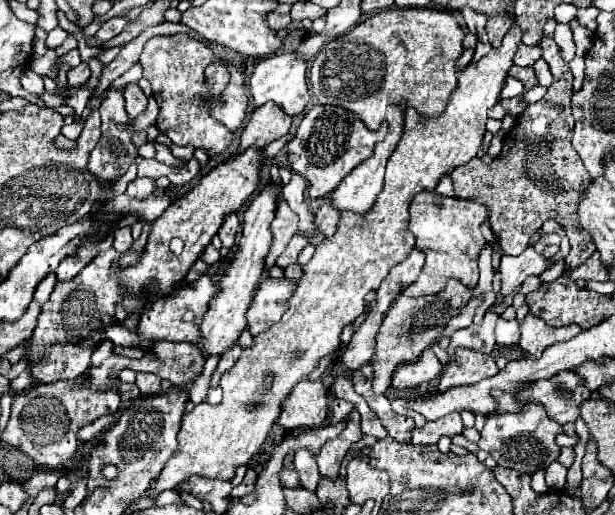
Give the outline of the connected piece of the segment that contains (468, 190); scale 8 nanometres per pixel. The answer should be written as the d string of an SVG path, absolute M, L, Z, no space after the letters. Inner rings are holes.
M551 37L541 39L539 45L555 79L551 89L547 89L547 97L529 105L523 115L517 117L517 123L503 139L503 151L491 165L474 157L466 165L457 167L451 177L459 199L479 201L491 211L491 231L507 255L523 253L541 223L553 219L565 229L571 243L571 251L565 257L565 269L575 269L595 253L591 237L577 221L579 193L587 187L591 177L587 177L587 169L583 169L579 155L571 145L575 125L571 115L573 75L559 57L559 49Z

